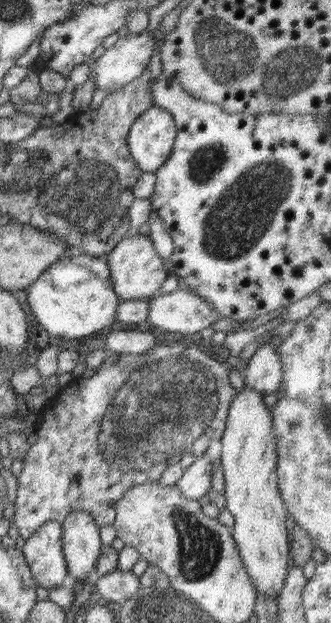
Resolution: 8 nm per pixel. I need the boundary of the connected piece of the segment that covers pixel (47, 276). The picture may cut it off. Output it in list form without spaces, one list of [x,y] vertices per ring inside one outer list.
[[[68,249],[62,256],[40,275],[38,281],[32,284],[28,293],[28,303],[34,318],[50,335],[58,335],[58,339],[68,337],[68,339],[80,339],[92,333],[98,333],[102,329],[116,322],[116,308],[119,305],[119,298],[112,289],[109,269],[106,262],[100,258],[92,258],[82,252],[75,252]]]

